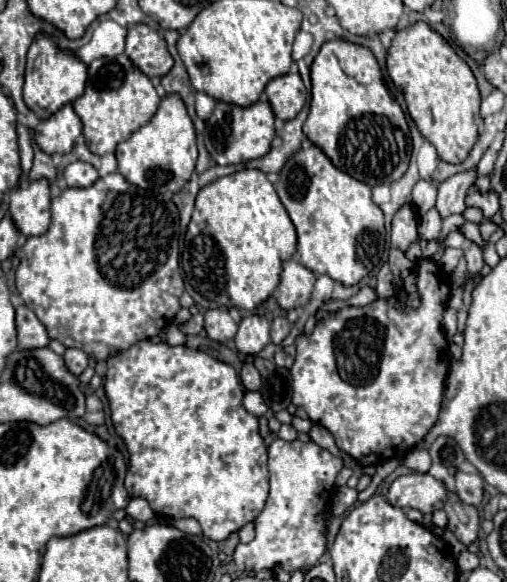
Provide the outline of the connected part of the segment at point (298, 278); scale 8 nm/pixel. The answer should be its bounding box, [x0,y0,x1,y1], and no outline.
[275,259,315,309]

